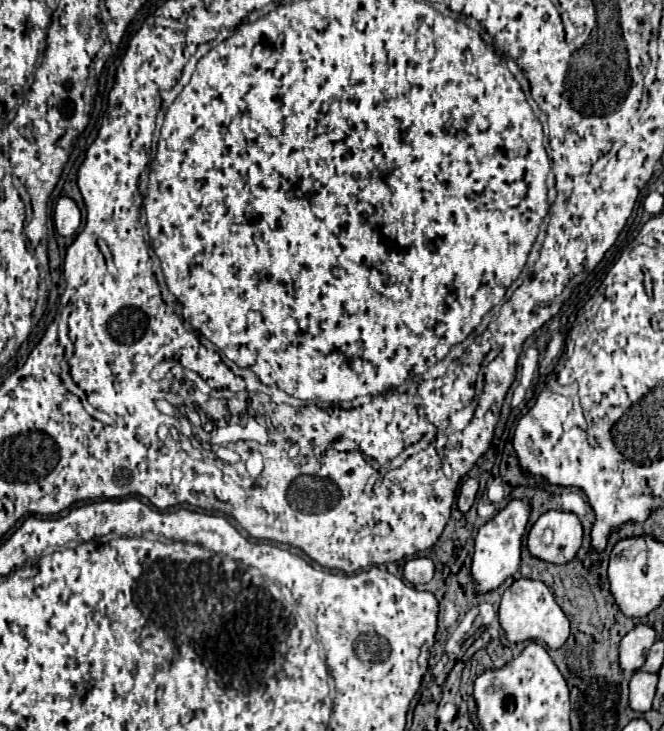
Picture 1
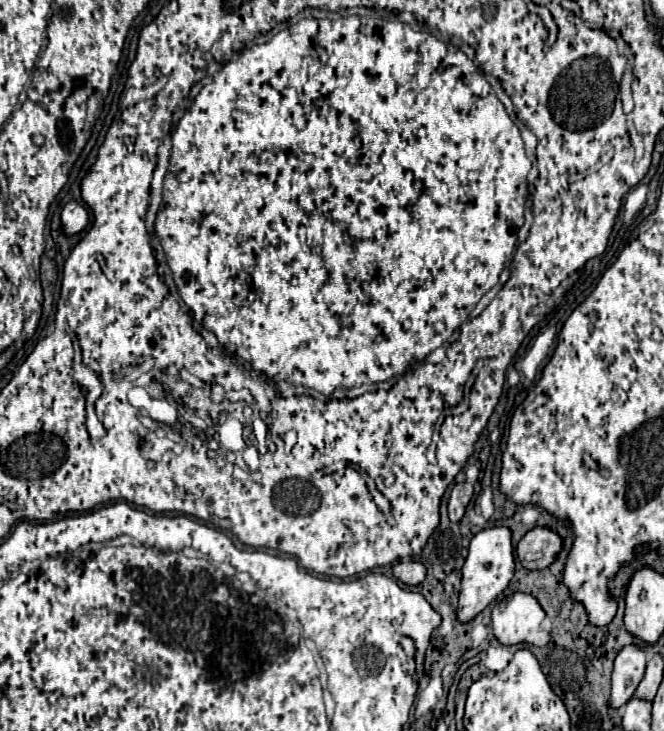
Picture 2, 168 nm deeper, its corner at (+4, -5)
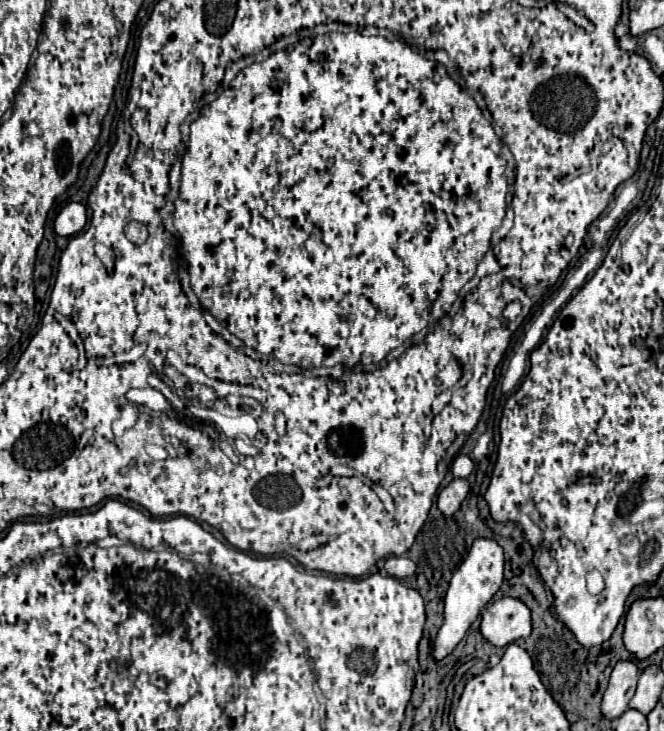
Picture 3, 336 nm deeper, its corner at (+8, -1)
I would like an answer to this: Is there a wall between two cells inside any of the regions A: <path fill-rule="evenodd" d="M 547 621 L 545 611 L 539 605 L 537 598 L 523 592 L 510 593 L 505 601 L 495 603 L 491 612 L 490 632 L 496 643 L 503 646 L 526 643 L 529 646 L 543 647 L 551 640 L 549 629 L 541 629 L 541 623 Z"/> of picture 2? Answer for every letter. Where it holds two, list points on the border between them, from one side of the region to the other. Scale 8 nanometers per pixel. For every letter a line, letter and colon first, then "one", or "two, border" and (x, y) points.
A: one

